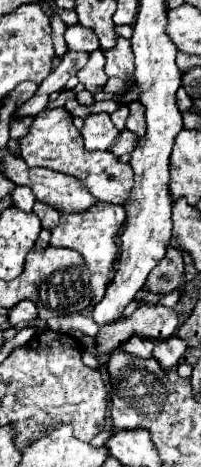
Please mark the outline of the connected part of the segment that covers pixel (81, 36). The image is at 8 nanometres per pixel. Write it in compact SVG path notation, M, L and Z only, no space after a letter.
M82 24L66 26L64 38L66 38L68 50L94 52L94 50L100 48L100 44L98 44L98 36L94 36L94 32L90 32L90 28L82 28Z

